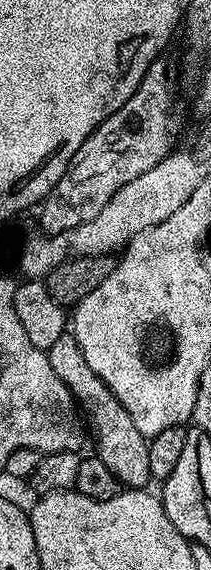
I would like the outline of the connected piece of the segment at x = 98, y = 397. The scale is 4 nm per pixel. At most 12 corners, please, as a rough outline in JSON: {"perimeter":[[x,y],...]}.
{"perimeter":[[66,332],[46,351],[123,487],[151,481],[149,439]]}

